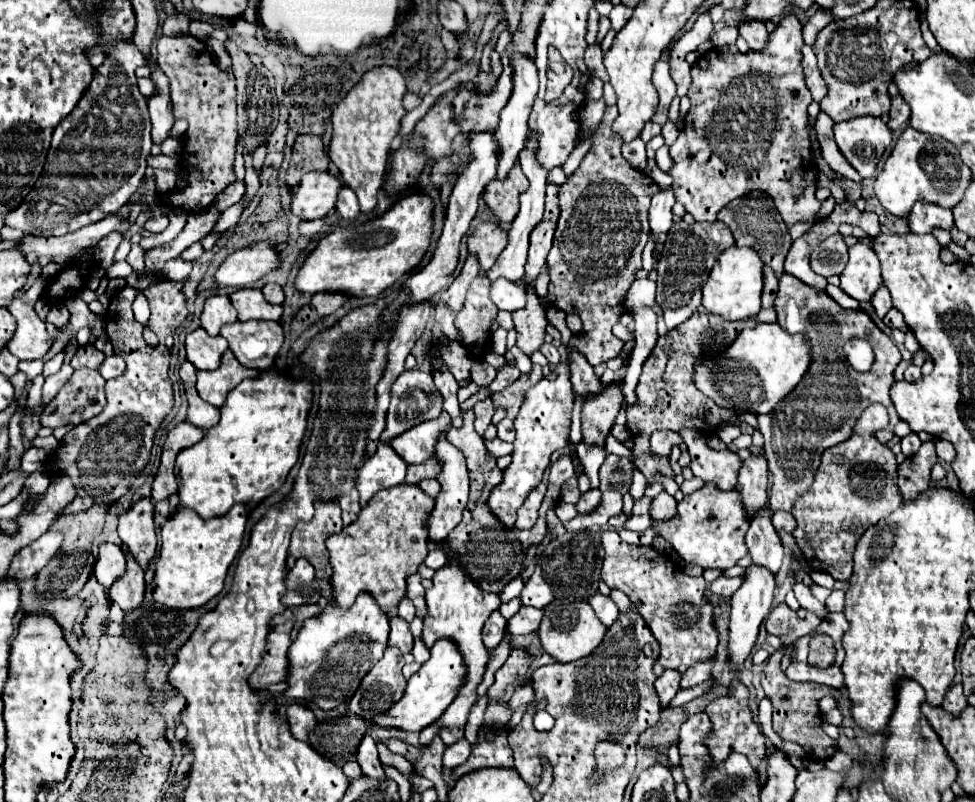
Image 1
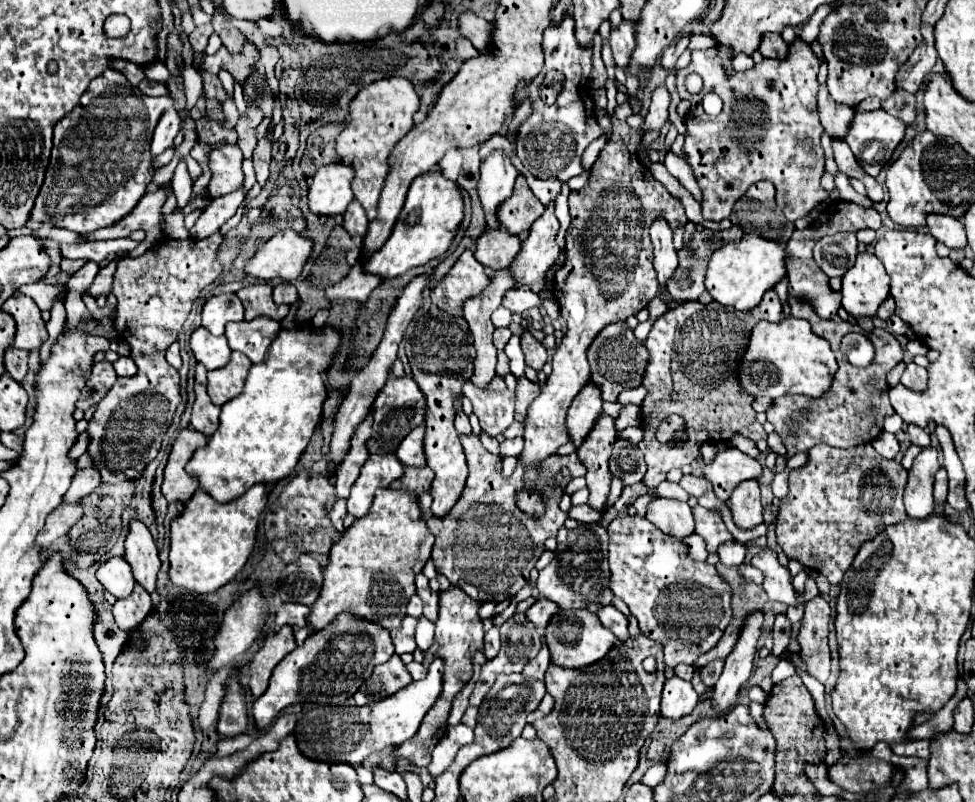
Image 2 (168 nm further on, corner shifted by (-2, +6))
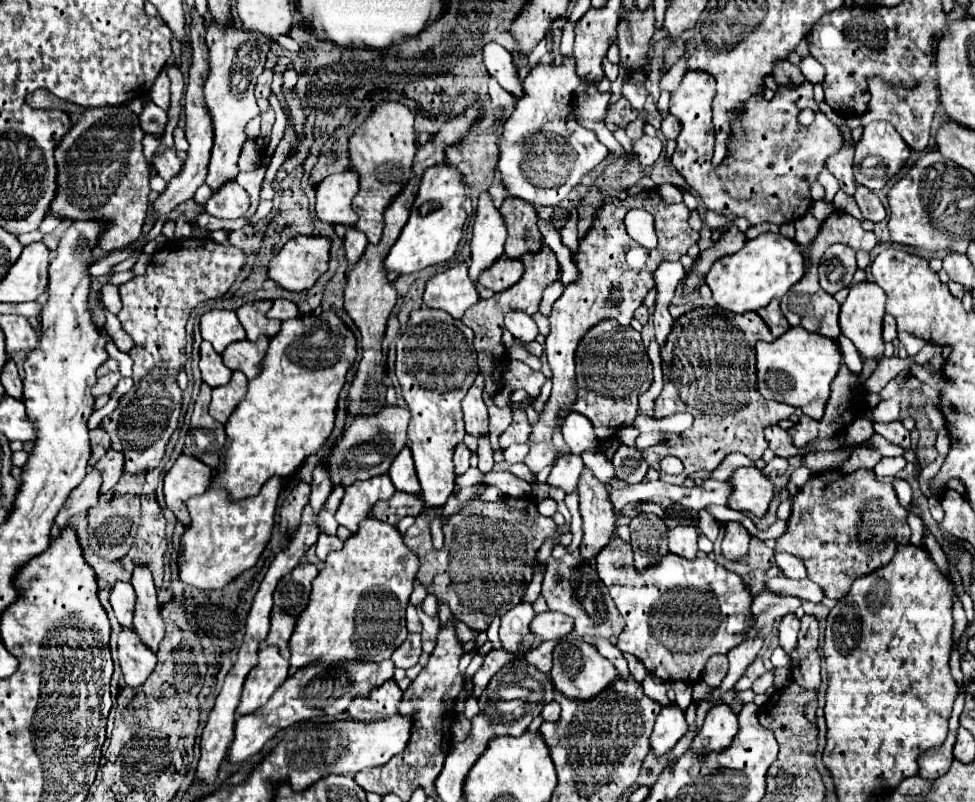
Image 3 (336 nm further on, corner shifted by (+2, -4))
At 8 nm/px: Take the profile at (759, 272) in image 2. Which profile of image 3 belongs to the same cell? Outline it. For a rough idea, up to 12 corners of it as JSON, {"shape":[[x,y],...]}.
{"shape":[[748,239],[706,275],[718,307],[758,311],[804,275],[794,239]]}

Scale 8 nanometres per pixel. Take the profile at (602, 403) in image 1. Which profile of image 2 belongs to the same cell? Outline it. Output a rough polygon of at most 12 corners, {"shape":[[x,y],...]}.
{"shape":[[600,415],[578,457],[588,469],[588,503],[602,507],[610,493],[608,459],[616,441],[610,415]]}

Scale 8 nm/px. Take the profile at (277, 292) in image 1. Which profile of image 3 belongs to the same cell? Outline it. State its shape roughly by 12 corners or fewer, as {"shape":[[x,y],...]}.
{"shape":[[276,299],[266,313],[270,319],[286,321],[298,317],[298,309],[288,299]]}

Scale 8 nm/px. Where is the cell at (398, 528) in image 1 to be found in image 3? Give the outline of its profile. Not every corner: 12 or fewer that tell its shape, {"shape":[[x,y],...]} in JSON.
{"shape":[[368,517],[332,551],[290,673],[390,659],[418,557]]}

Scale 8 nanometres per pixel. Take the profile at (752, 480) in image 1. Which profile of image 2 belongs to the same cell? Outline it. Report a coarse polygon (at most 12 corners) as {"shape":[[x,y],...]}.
{"shape":[[740,483],[728,499],[734,523],[750,529],[762,523],[760,483]]}

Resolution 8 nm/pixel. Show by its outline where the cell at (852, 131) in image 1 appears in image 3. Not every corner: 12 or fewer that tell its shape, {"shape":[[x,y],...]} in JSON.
{"shape":[[884,121],[856,143],[856,181],[880,191],[908,161],[910,147]]}

